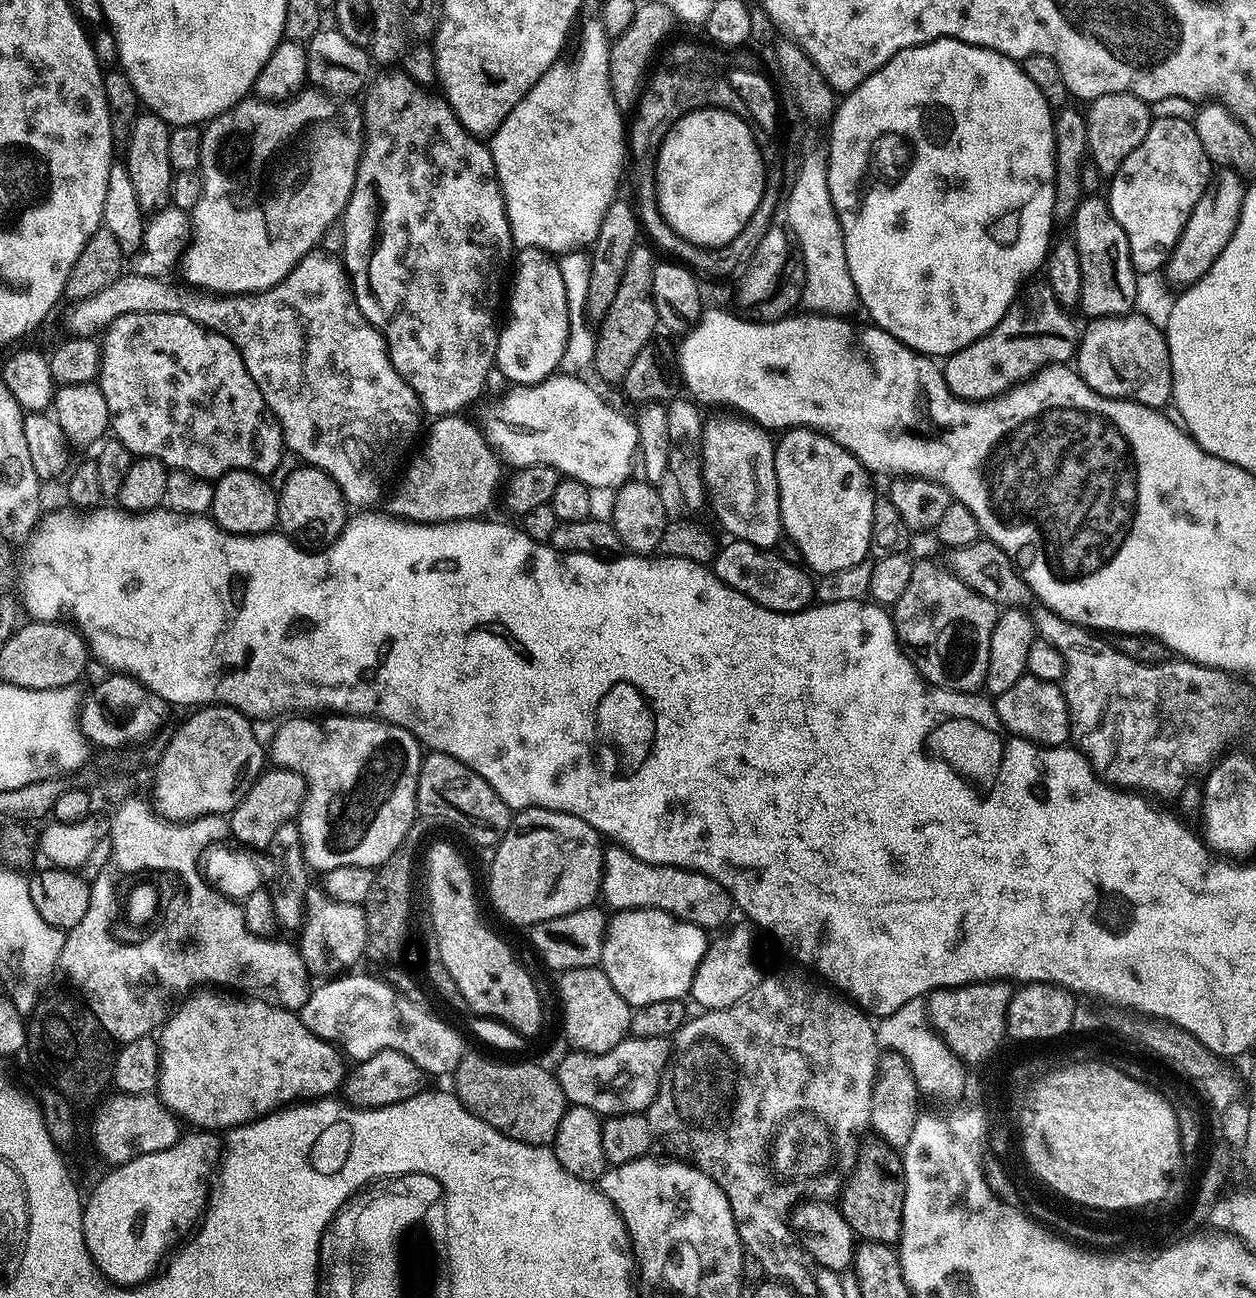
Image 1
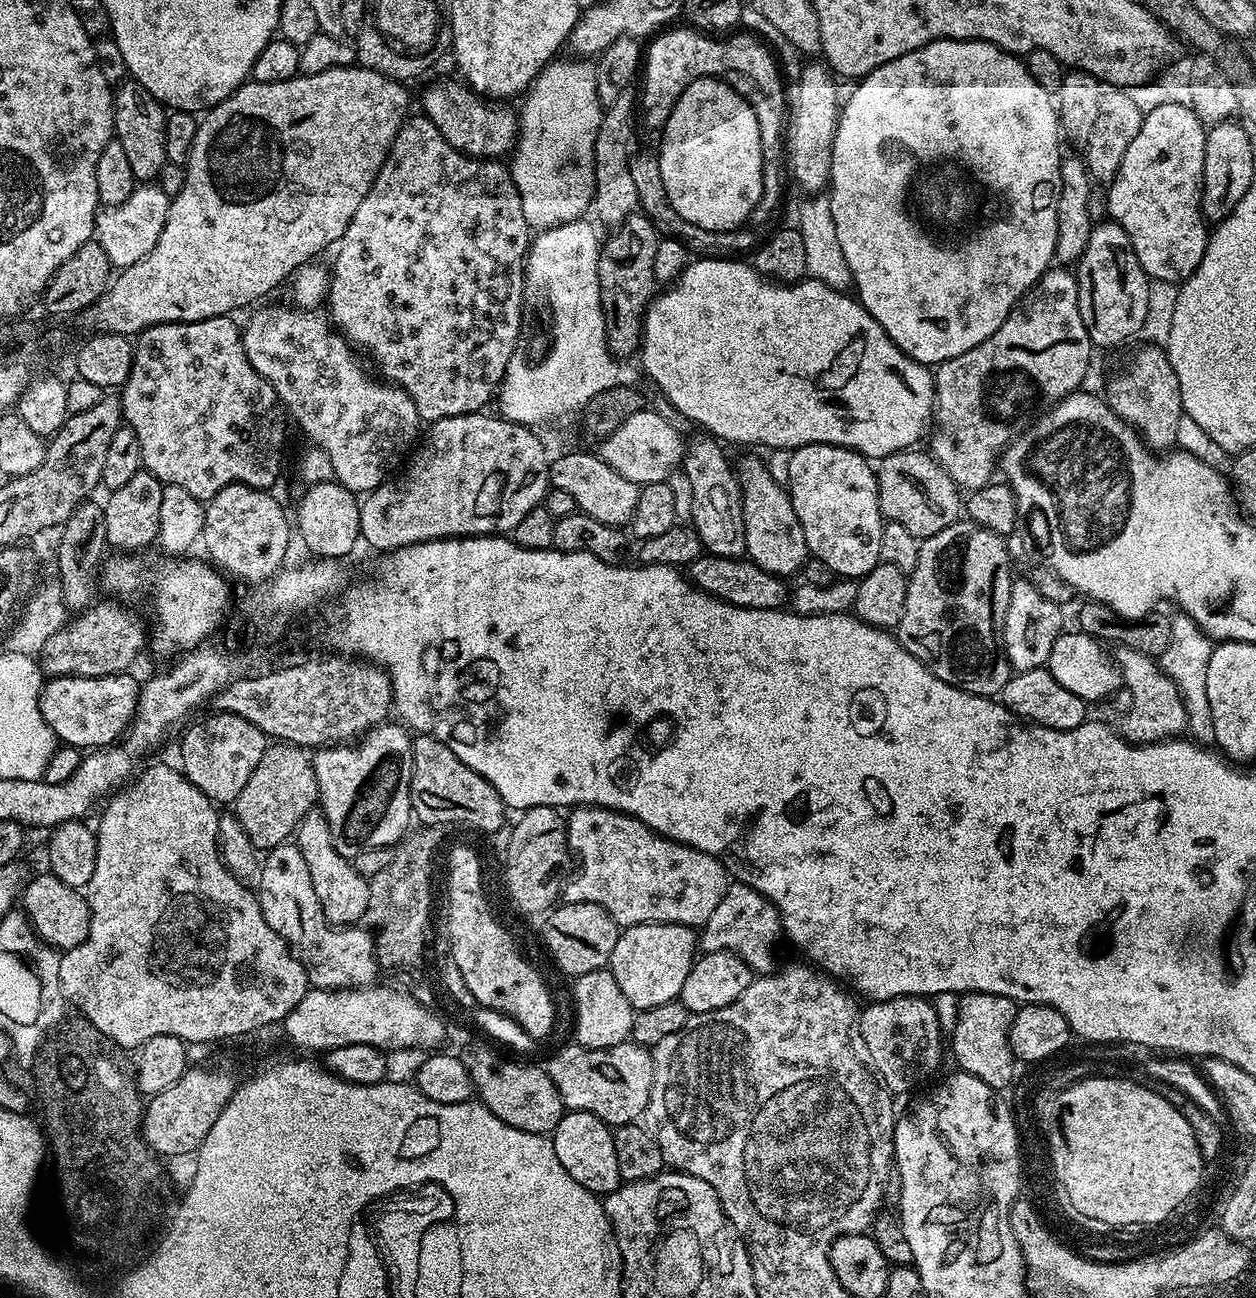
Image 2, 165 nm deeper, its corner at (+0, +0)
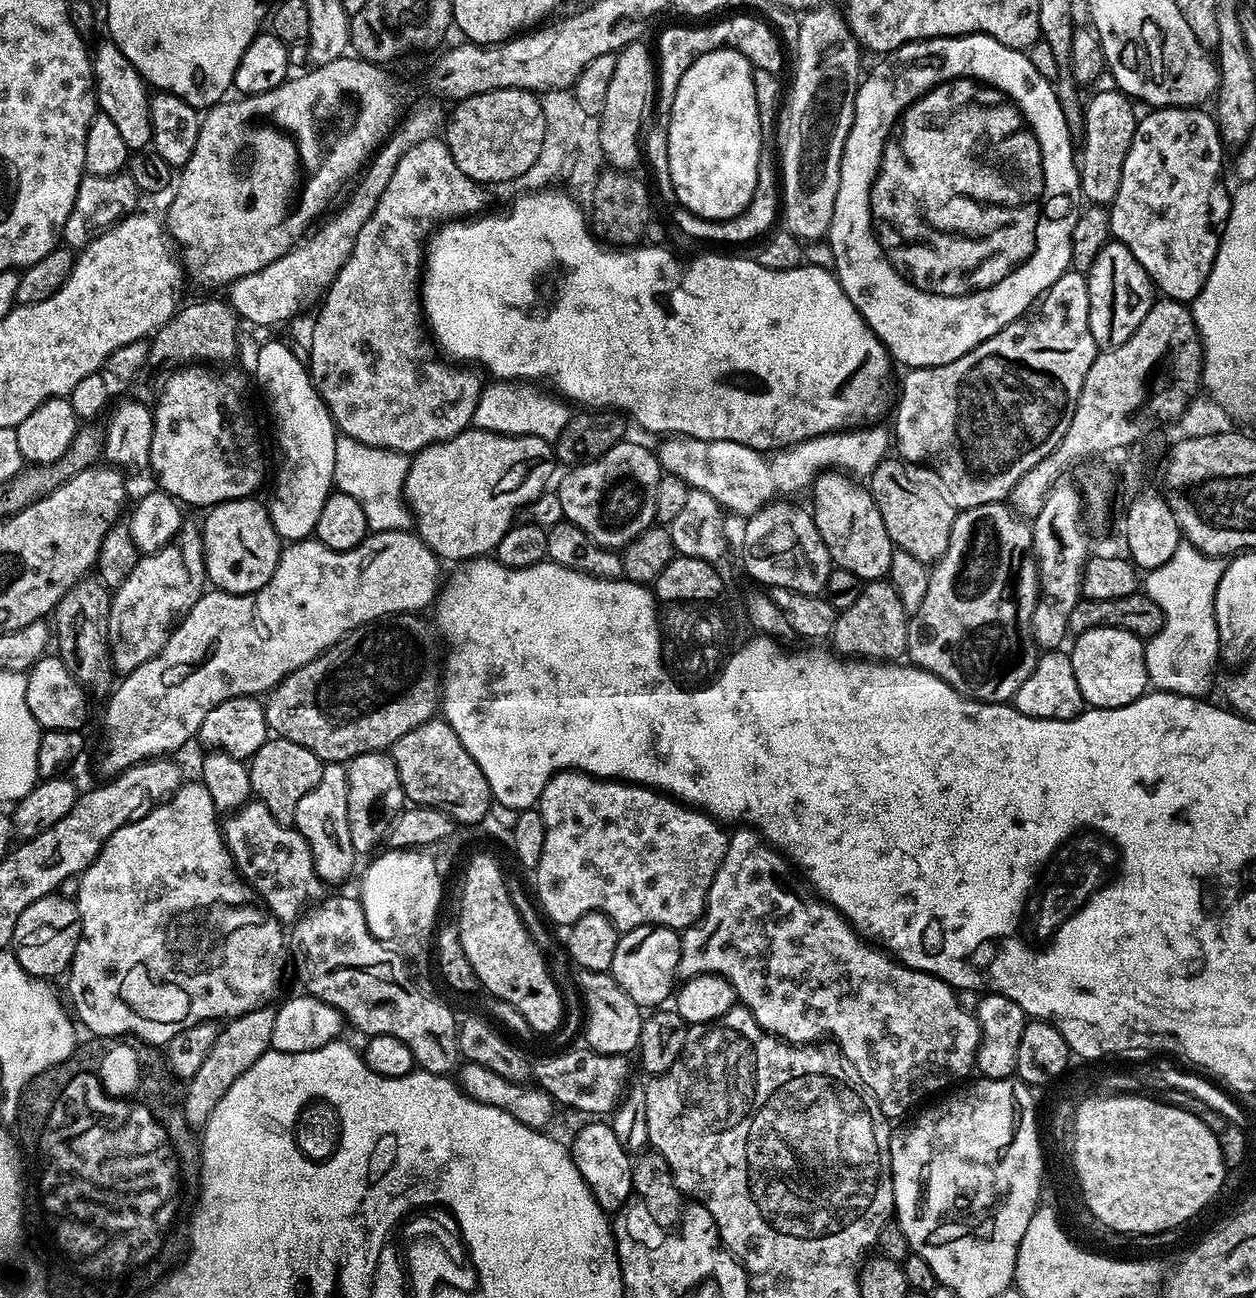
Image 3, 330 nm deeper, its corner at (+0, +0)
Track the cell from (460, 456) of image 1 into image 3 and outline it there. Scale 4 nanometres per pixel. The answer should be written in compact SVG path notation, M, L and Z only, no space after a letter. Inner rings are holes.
M469 426L463 432L459 432L454 438L443 440L437 444L431 444L415 453L411 457L409 472L406 474L403 498L407 501L407 506L411 512L411 519L414 521L414 531L417 536L423 540L434 555L439 556L441 561L460 560L456 562L467 562L477 558L487 557L489 554L495 553L498 542L502 538L502 534L506 534L506 530L511 528L517 519L516 511L527 509L534 498L538 498L549 487L548 479L552 476L552 464L554 465L554 448L549 441L542 438L534 438L533 436L503 436L497 432L487 432L475 426Z

